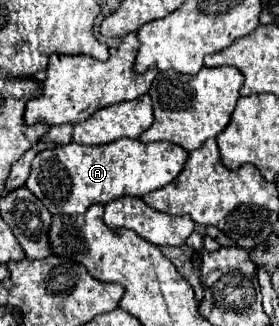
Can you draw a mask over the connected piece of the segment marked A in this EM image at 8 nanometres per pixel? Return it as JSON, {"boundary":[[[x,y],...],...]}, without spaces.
{"boundary":[[[122,138],[104,146],[80,146],[76,142],[42,150],[32,160],[26,188],[44,200],[52,216],[84,214],[92,204],[108,204],[122,196],[142,198],[152,190],[170,184],[188,158],[188,152],[170,142],[142,144],[140,140]]]}

